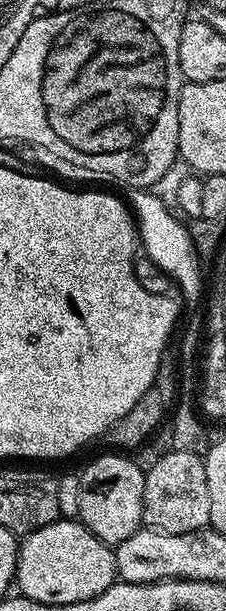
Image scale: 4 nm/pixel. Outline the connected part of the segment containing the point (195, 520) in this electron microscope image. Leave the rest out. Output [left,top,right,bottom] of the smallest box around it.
[142,449,210,535]

